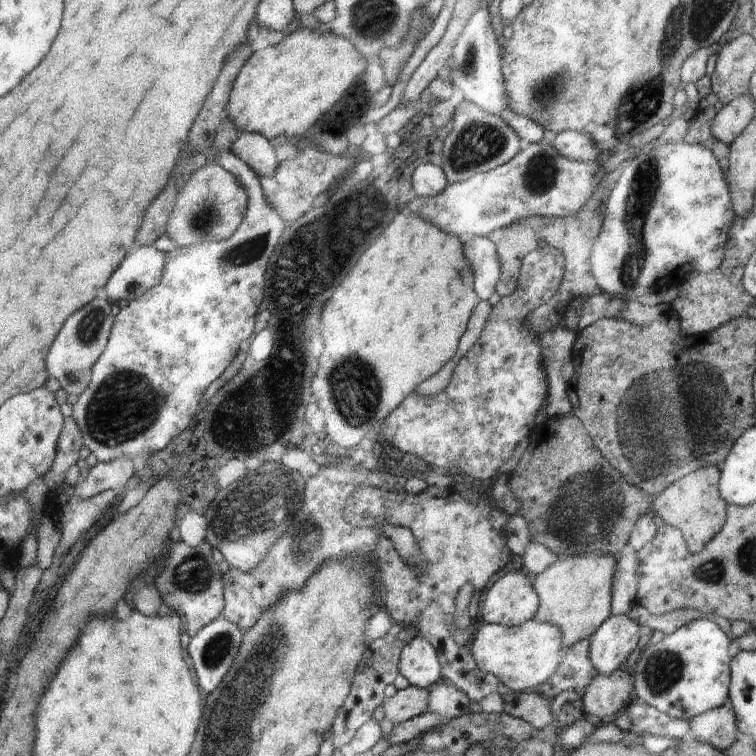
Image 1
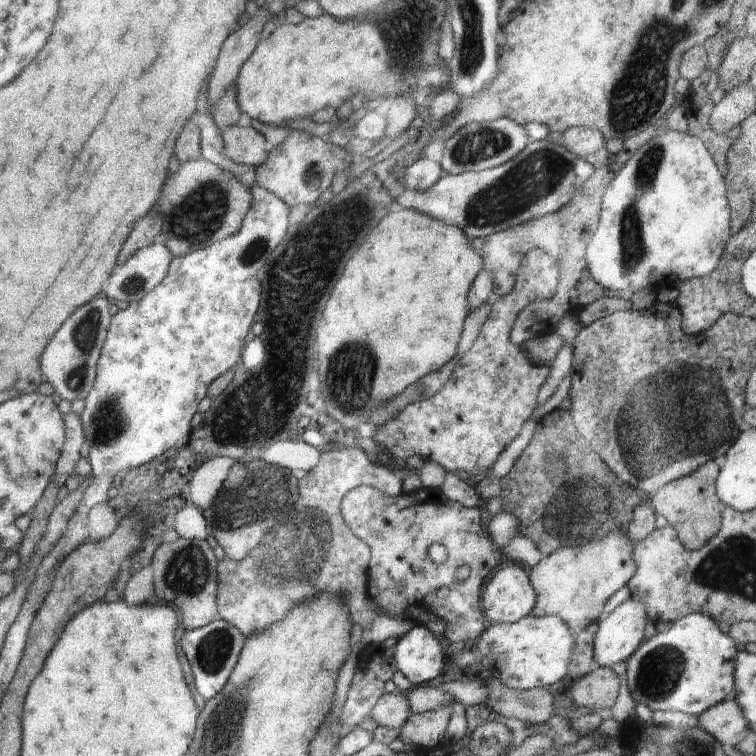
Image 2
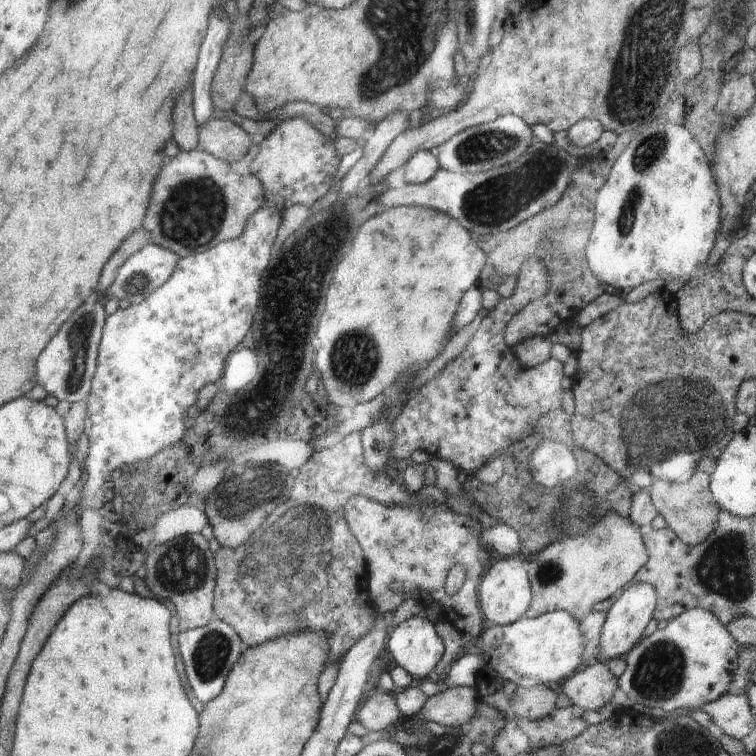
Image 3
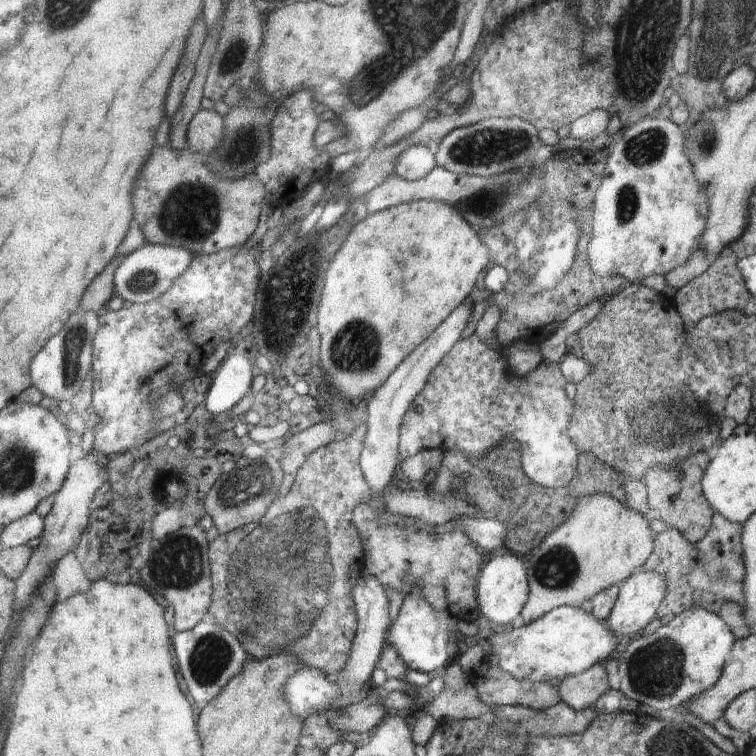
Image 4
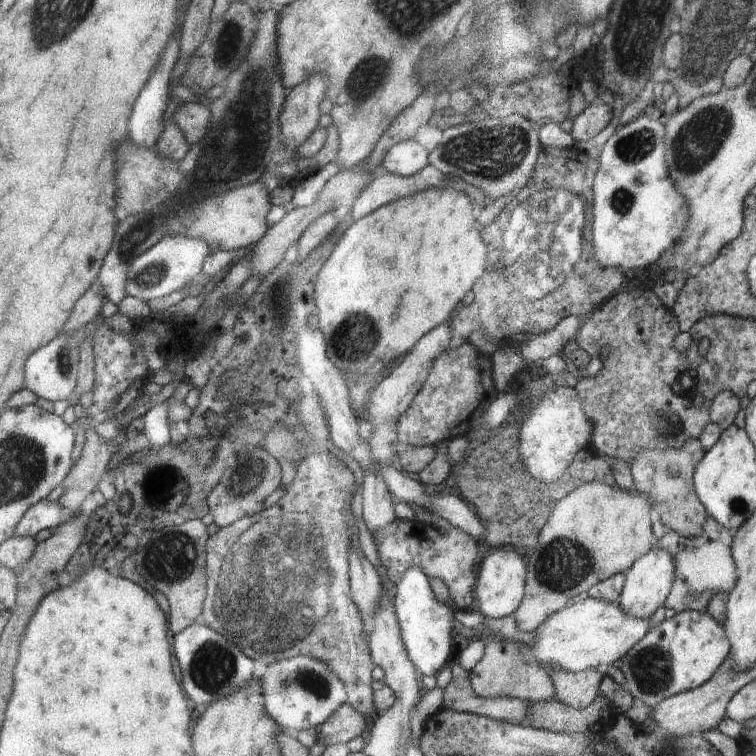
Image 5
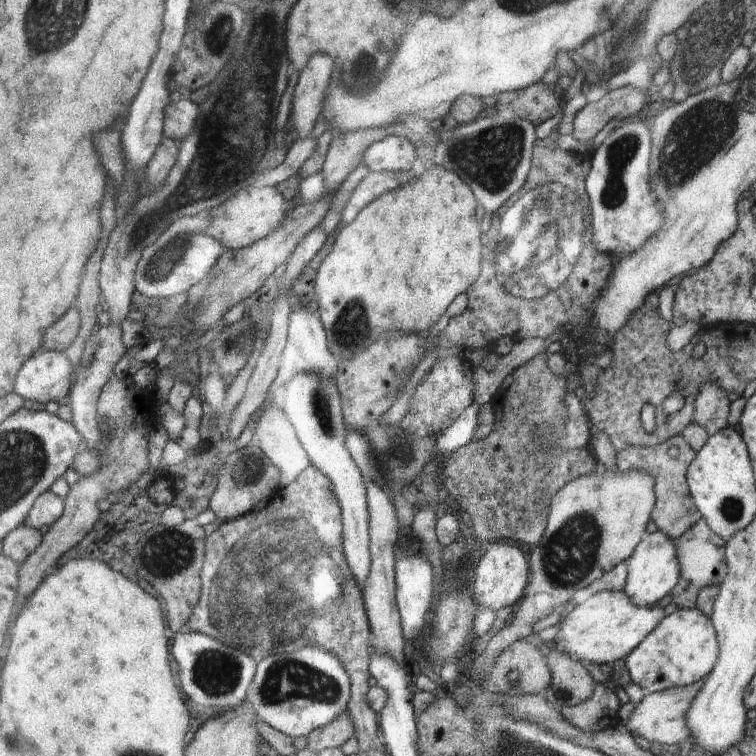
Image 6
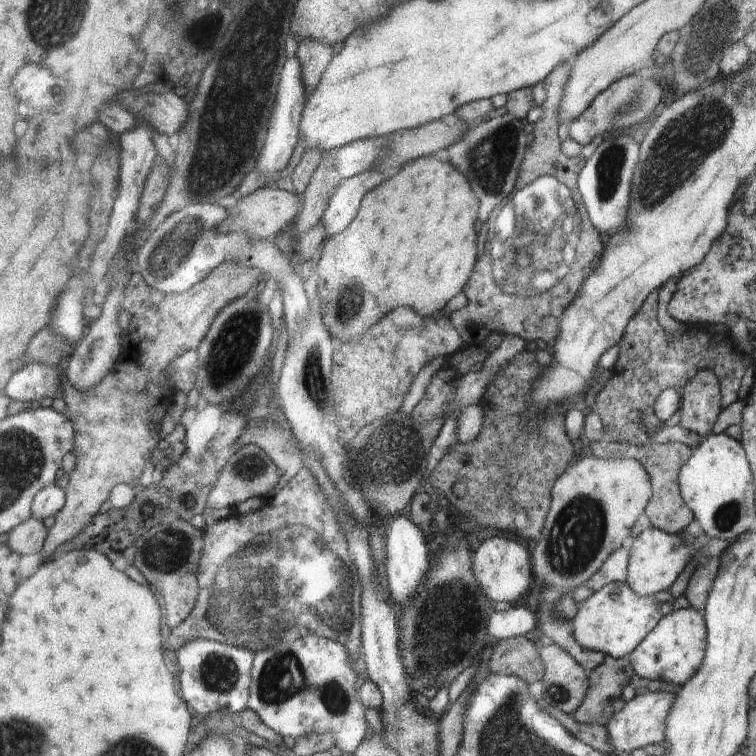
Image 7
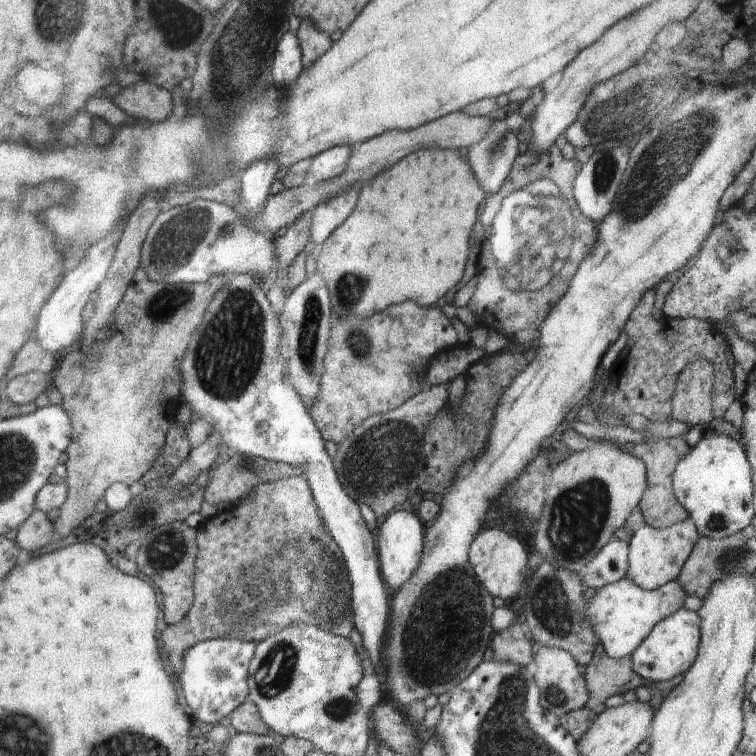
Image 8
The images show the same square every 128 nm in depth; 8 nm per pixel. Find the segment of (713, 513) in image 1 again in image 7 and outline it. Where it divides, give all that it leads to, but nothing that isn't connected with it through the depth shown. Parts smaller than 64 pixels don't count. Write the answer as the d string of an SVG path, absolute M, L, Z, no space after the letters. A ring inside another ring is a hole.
M600 439L599 441L586 442L596 457L610 458L620 456L620 459L636 459L643 463L647 473L651 475L651 487L654 491L650 502L647 504L648 520L652 527L667 531L668 534L682 534L683 530L695 518L695 513L691 507L684 502L682 492L679 490L679 470L683 468L687 460L693 455L693 449L679 442L667 442L666 444L646 443L644 445L631 445L626 443L610 444L610 440Z

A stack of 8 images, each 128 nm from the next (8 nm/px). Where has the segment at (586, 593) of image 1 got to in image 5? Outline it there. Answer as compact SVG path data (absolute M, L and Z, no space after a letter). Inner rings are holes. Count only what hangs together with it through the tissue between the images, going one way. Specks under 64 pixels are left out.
M599 482L579 486L558 502L538 544L527 554L527 596L513 614L518 628L526 632L538 629L575 594L586 592L615 574L626 573L652 546L650 505L646 493Z

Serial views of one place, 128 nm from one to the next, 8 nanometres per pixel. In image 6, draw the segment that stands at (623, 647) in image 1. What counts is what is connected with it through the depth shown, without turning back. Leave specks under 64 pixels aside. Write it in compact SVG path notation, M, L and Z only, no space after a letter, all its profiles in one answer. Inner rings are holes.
M660 530L643 538L638 548L625 563L627 579L623 591L636 606L651 607L655 605L664 596L671 594L671 590L675 588L682 576L676 542L673 542L670 536Z

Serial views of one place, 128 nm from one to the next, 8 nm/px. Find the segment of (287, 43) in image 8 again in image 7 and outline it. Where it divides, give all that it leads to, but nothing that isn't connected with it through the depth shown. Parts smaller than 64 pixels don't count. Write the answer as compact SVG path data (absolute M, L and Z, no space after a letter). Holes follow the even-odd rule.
M286 59L284 64L284 74L280 74L280 94L276 97L276 110L272 110L272 122L268 124L267 141L263 144L262 152L258 155L255 169L263 175L271 175L287 168L288 160L294 152L294 146L298 142L300 132L300 121L303 110L306 108L306 98L304 98L304 86L302 86L302 66L299 60Z

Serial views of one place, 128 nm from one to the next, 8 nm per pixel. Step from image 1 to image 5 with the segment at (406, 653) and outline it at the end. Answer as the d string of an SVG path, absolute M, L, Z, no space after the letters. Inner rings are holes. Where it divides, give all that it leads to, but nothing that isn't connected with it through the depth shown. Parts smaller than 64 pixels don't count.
M408 569L396 584L395 590L395 613L399 619L407 654L419 676L434 675L450 658L452 620L455 614L452 614L448 604L438 604L434 600L427 575L418 569Z

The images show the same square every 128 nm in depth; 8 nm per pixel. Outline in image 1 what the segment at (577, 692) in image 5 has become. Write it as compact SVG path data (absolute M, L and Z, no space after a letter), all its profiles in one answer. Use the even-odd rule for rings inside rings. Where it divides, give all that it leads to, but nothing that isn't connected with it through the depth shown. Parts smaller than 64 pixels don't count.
M616 670L611 675L596 674L581 697L584 712L604 721L606 716L618 715L630 700L632 684L635 684L635 678L630 676L630 672Z

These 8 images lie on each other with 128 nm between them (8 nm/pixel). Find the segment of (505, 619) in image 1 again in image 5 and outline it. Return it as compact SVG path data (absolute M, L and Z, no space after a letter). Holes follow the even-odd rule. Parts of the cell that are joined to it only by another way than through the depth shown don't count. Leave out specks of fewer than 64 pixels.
M496 550L492 554L488 554L482 560L482 566L479 566L479 581L475 584L475 608L486 617L499 619L514 614L515 610L522 604L524 596L524 580L526 576L526 564L524 560L518 556L518 552L510 552L510 550Z

